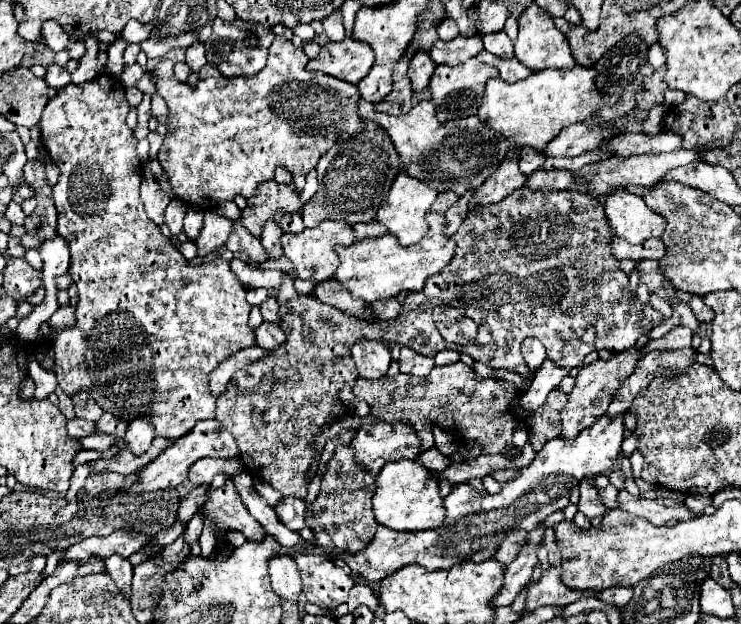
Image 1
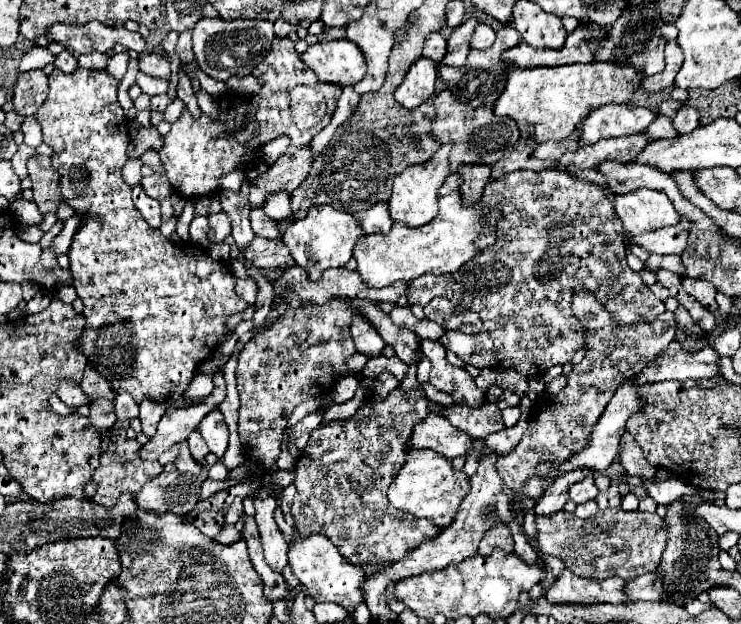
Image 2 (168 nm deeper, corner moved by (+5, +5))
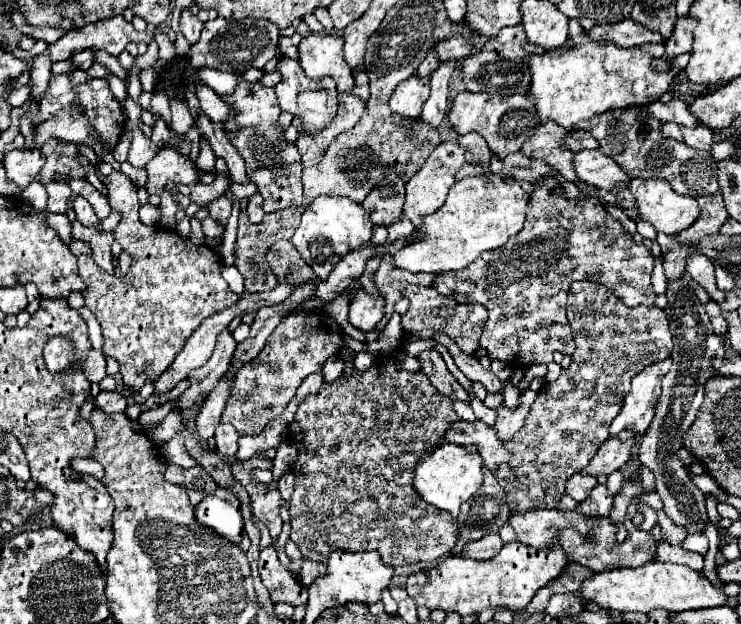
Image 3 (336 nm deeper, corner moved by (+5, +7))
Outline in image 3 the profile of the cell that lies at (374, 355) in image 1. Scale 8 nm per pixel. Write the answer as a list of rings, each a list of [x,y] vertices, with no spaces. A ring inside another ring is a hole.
[[[360,287],[350,303],[350,323],[362,333],[374,331],[384,317],[384,305],[384,295],[370,295]]]

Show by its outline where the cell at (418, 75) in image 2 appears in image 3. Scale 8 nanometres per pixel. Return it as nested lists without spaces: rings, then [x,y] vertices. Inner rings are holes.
[[[412,75],[408,81],[402,81],[402,85],[398,85],[390,97],[390,109],[402,117],[418,119],[426,97],[430,97],[430,79],[422,81],[420,77]]]

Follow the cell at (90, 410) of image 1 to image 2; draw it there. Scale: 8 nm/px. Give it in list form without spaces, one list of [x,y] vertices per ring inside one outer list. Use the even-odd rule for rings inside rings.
[[[86,367],[84,369],[84,379],[82,379],[82,391],[88,395],[88,399],[100,401],[100,399],[114,399],[116,393],[110,389],[110,385],[106,383],[106,379],[102,379],[102,375],[98,375],[94,371],[94,367]]]

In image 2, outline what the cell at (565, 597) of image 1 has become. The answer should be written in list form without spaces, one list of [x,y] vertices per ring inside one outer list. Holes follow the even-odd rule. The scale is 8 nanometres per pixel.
[[[564,569],[554,585],[544,593],[550,603],[626,603],[622,595],[622,585],[626,581],[618,577],[608,577],[602,581],[584,579]]]

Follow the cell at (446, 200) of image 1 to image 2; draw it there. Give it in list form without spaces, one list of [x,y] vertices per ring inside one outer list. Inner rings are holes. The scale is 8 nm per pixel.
[[[458,173],[448,175],[448,177],[446,177],[446,181],[444,181],[444,185],[442,185],[442,187],[440,187],[440,191],[438,191],[438,197],[444,197],[444,195],[448,195],[448,193],[456,191],[460,185],[462,185],[462,177],[460,177]]]

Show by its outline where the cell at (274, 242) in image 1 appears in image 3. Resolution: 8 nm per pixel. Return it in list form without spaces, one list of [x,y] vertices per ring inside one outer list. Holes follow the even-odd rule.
[[[258,193],[252,195],[252,197],[248,197],[248,207],[246,207],[246,211],[248,211],[248,217],[250,217],[252,223],[262,221],[262,217],[264,217],[264,211],[262,211],[262,197],[260,197]]]

